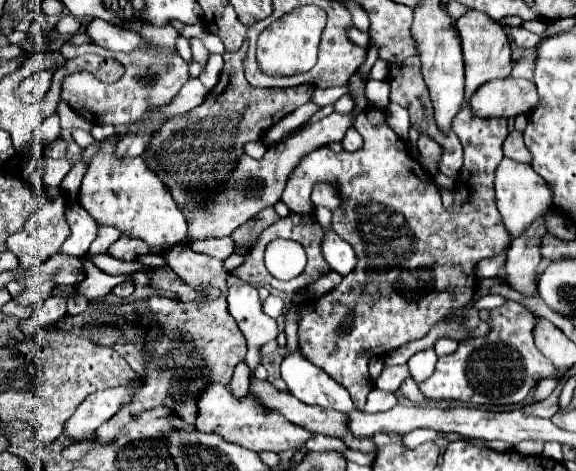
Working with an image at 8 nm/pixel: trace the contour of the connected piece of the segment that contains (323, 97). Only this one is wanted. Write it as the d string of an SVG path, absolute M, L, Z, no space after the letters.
M345 83L343 87L333 87L333 89L315 89L313 93L313 101L317 105L331 105L335 103L339 97L349 93L349 83Z

